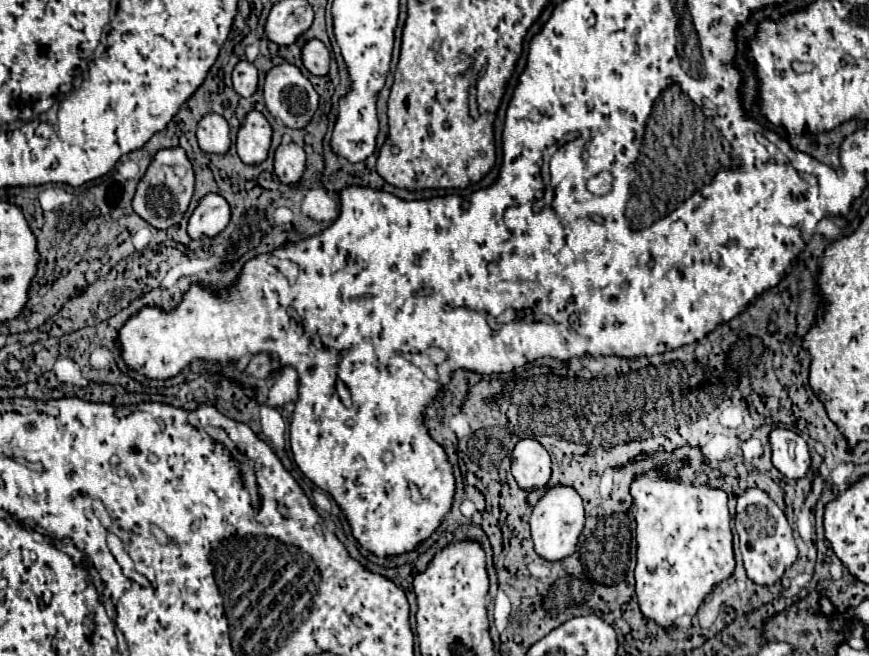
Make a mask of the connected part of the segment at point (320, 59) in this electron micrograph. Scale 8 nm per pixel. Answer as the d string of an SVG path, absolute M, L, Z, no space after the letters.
M309 40L301 52L303 56L303 66L315 74L315 76L327 76L329 74L329 64L331 64L331 58L329 58L329 50L325 48L323 42L319 40Z

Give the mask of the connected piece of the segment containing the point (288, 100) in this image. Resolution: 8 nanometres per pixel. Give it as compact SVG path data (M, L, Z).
M293 64L275 66L265 78L263 92L265 92L267 110L271 112L271 116L281 120L287 128L293 128L293 130L305 128L313 120L315 112L319 110L319 94L315 92L313 84L301 74L301 70Z

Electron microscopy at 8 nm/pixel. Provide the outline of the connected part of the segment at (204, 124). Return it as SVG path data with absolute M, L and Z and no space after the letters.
M207 114L197 124L197 140L203 152L207 154L225 154L231 146L229 124L219 114Z

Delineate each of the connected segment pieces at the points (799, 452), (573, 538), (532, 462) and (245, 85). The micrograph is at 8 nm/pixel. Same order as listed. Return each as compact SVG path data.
M775 428L769 434L773 466L787 478L803 478L811 466L807 442L791 430Z
M551 486L543 498L535 504L531 514L531 538L535 552L545 560L563 560L575 552L575 544L585 526L583 498L573 486Z
M523 438L511 452L511 472L517 484L525 490L543 488L551 476L551 458L543 444L533 438Z
M239 62L233 70L233 88L239 96L249 98L255 94L257 90L257 82L259 82L259 74L257 68L251 62Z

